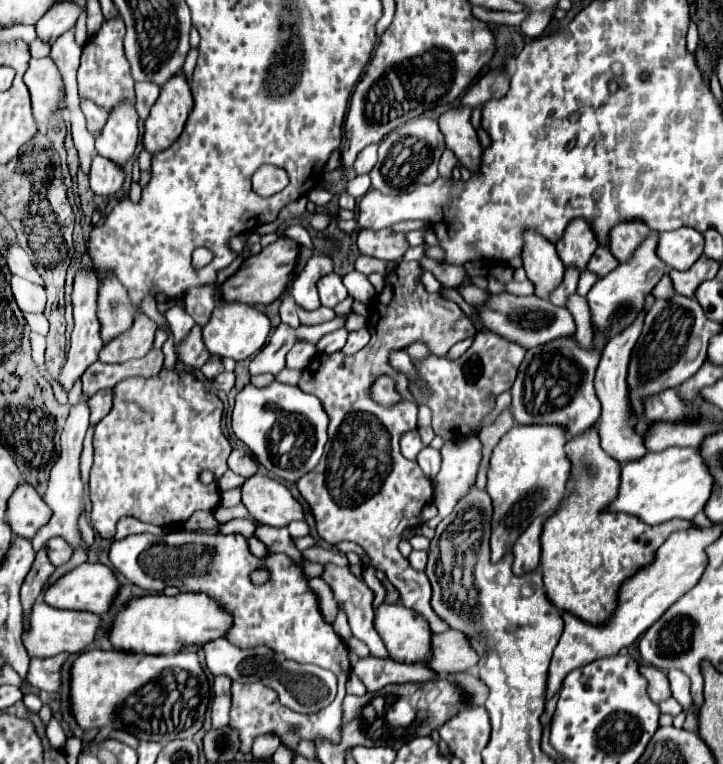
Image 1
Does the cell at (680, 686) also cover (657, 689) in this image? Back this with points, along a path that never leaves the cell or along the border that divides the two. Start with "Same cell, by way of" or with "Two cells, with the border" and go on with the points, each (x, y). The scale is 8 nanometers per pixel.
Two cells, with the border (666, 671), (670, 682), (670, 689), (672, 690), (672, 698)

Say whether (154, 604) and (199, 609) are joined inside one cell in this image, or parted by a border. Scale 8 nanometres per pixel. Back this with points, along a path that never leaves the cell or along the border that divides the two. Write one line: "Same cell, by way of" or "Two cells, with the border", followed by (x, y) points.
Same cell, by way of (177, 614)

